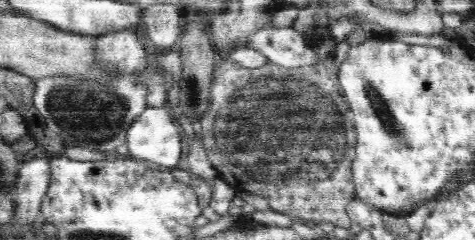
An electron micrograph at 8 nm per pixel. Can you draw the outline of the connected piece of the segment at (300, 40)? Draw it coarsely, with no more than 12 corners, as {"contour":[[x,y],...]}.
{"contour":[[292,26],[263,27],[246,46],[287,69],[321,62]]}

